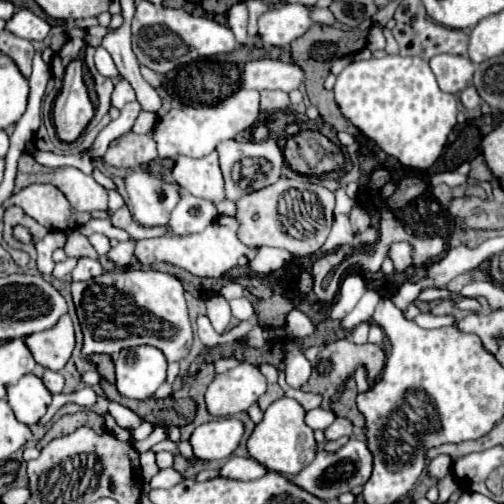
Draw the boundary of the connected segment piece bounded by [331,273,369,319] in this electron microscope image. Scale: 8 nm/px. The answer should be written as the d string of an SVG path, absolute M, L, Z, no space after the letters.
M347 273L341 281L339 287L339 295L331 305L331 317L333 319L343 319L347 313L353 311L353 307L357 305L357 301L363 297L363 293L367 291L367 281L363 275L359 273Z

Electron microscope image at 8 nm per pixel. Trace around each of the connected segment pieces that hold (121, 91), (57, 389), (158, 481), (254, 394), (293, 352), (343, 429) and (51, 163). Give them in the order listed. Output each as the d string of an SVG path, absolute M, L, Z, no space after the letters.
M119 79L117 85L115 85L115 89L113 89L113 95L111 95L111 107L121 109L125 103L129 103L133 99L135 99L135 91L131 89L131 85L127 81Z
M45 371L43 375L43 383L47 385L47 389L57 395L57 393L63 393L63 387L65 387L65 377L61 373L55 373L55 371Z
M161 469L151 481L145 481L143 493L149 493L151 489L161 489L161 487L171 487L181 481L181 475L175 469Z
M241 363L235 369L215 375L205 391L207 411L215 417L227 417L247 411L265 393L265 377L257 365Z
M289 339L285 345L285 373L287 383L293 389L301 389L311 375L311 363L305 359L303 349L295 339Z
M335 419L327 429L325 429L325 437L327 437L327 441L331 441L331 439L339 439L339 437L343 437L343 435L351 435L351 421L347 421L347 419Z
M37 150L34 158L38 163L46 167L73 166L79 167L83 173L91 173L91 165L89 165L89 161L85 161L85 153L83 155L60 155L50 151Z

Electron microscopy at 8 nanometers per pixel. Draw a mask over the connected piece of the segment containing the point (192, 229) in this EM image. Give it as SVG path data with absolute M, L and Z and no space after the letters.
M185 193L171 213L169 227L177 235L189 235L201 233L211 221L215 221L215 203Z

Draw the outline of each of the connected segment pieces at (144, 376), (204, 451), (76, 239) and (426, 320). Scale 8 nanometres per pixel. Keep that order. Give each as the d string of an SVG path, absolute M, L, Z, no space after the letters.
M155 347L123 349L115 361L117 391L131 399L151 399L167 379L167 359Z
M233 417L217 419L195 427L189 443L197 459L217 461L217 459L227 459L235 451L241 433L243 433L243 423L239 419Z
M73 231L69 235L67 245L65 245L65 253L67 253L67 257L91 257L91 259L97 259L97 251L87 241L87 237L83 233L79 233L79 231Z
M425 313L425 317L417 317L415 319L421 327L429 327L429 329L433 329L433 327L447 327L447 325L453 325L455 323L455 315L433 315L433 313Z

